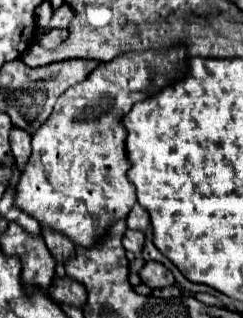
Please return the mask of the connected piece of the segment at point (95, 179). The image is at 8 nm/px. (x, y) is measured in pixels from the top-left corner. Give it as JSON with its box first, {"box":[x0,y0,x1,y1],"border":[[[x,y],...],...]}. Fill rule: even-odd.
{"box":[16,45,188,247],"border":[[[176,45],[164,51],[144,51],[144,53],[122,53],[114,57],[108,63],[100,63],[88,79],[72,85],[60,101],[56,101],[52,117],[32,135],[32,155],[30,161],[20,175],[18,193],[16,193],[16,205],[24,209],[28,215],[32,215],[38,223],[44,223],[56,231],[62,231],[74,245],[92,247],[108,227],[124,219],[128,215],[128,209],[136,203],[136,191],[132,181],[128,179],[130,161],[126,155],[126,127],[122,125],[122,119],[132,109],[134,103],[148,99],[150,95],[160,93],[164,87],[172,85],[172,81],[184,79],[188,73],[188,55],[184,45]]]}

